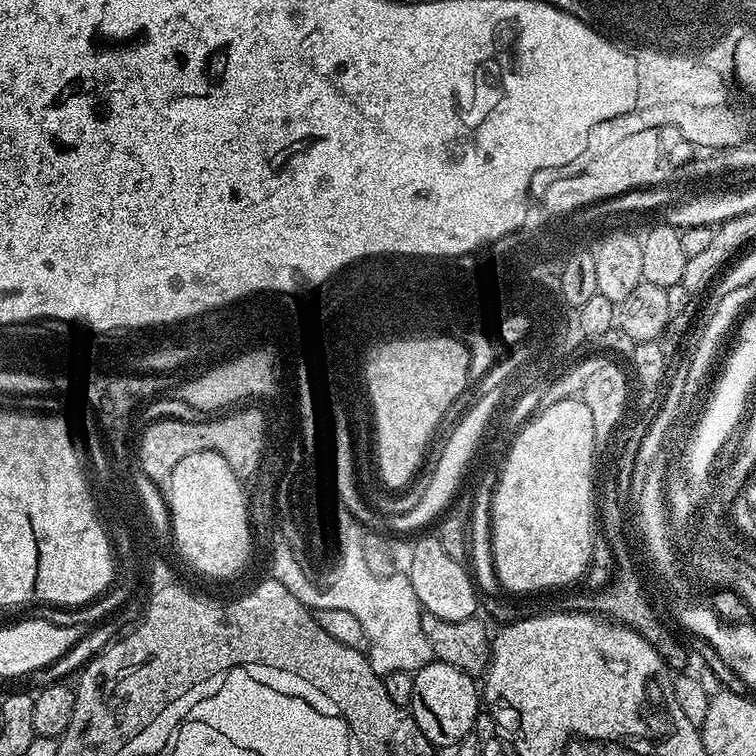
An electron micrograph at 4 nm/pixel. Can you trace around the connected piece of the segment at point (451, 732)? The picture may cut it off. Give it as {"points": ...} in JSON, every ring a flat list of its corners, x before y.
{"points":[[433,659,431,664,422,666,414,674,414,694,410,711,418,722,418,730,426,734,433,749,455,749,462,738,473,735,476,717,482,712,482,692,471,675,458,666]]}

